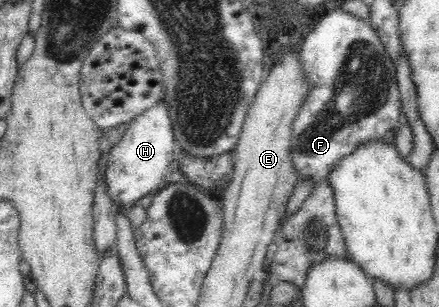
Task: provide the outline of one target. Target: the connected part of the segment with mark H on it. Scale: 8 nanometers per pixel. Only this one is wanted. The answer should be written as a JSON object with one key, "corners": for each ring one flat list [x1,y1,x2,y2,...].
{"corners":[[164,100,149,107,128,123,127,131,119,143,116,143,104,158,107,193,114,205,130,211,145,195,155,193,165,186,169,165,175,157,174,144,174,129]]}

